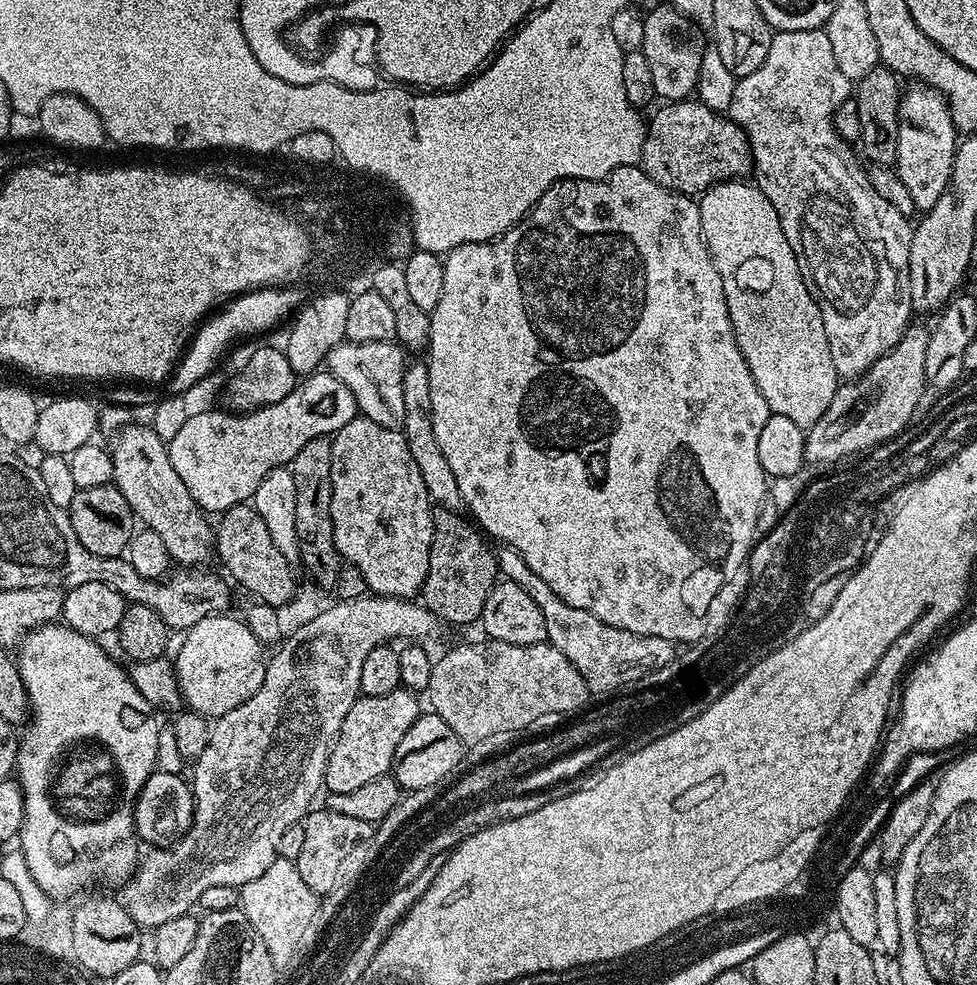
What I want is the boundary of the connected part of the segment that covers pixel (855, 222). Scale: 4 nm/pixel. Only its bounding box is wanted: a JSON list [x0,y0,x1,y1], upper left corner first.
[726,28,914,382]

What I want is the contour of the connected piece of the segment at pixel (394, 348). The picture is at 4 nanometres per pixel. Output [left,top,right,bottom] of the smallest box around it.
[326,340,406,417]

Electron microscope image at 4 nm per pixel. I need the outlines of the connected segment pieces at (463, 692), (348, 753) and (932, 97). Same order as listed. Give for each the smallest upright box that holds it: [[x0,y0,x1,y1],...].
[[426,639,590,745],[324,686,422,794],[894,82,958,213]]

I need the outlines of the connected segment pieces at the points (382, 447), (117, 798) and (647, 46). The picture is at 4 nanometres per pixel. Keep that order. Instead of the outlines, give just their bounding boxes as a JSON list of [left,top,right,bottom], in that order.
[[330,414,433,600],[14,622,161,898],[642,2,706,101]]

